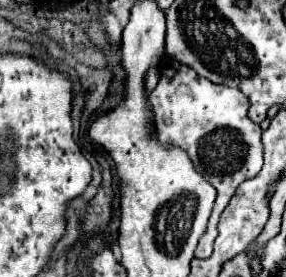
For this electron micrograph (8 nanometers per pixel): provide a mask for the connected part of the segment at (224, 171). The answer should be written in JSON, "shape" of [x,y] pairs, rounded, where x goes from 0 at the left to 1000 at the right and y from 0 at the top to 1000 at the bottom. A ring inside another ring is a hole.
{"shape":[[[619,235],[619,264],[570,278],[535,321],[535,336],[521,343],[521,365],[542,408],[556,509],[570,523],[605,523],[605,531],[640,538],[661,560],[675,603],[703,632],[717,632],[717,646],[759,690],[759,718],[745,740],[745,769],[731,783],[724,834],[710,841],[682,899],[682,928],[717,935],[745,906],[766,776],[794,747],[822,682],[857,646],[892,639],[920,603],[920,516],[913,516],[920,466],[906,444],[885,444],[871,430],[864,415],[871,357],[843,329],[703,285],[654,235]],[[643,238],[654,242],[647,264],[640,260]],[[759,466],[773,466],[773,487],[738,487]]]}

